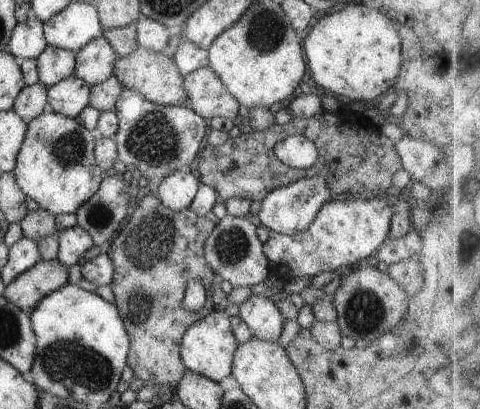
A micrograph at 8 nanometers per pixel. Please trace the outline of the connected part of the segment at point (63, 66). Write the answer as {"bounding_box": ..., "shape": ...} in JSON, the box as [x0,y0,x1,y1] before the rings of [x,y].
{"bounding_box":[37,46,75,87],"shape":[[[46,46],[37,57],[39,81],[46,87],[70,77],[75,73],[75,52]]]}

